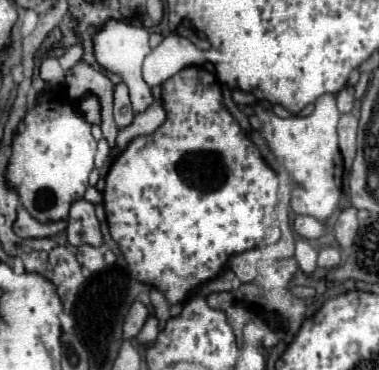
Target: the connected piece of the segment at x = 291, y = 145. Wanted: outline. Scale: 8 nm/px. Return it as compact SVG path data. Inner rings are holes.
M325 93L315 101L315 109L307 117L287 117L281 119L273 115L271 105L261 101L255 105L255 115L261 119L261 135L271 147L273 155L281 161L293 179L291 209L295 215L311 215L321 223L335 213L337 203L343 193L343 157L337 145L337 121L341 117L337 105L337 95Z

